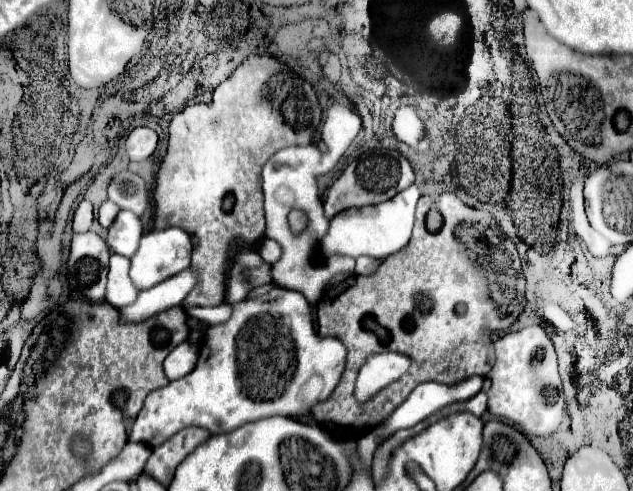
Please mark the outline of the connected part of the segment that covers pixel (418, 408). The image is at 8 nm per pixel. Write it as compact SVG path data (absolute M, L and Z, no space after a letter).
M475 375L475 377L469 377L469 379L465 379L465 381L461 381L461 383L457 383L457 385L441 385L441 383L421 383L421 385L417 385L413 391L411 391L411 395L385 419L385 423L383 425L379 425L379 427L375 427L371 433L367 433L365 437L361 437L359 439L359 451L361 451L361 457L365 459L365 463L367 465L371 465L371 457L373 457L373 451L377 449L377 445L379 445L379 439L383 437L383 435L391 435L393 431L397 431L397 429L407 429L407 427L413 427L413 425L417 425L419 421L423 421L425 417L429 417L431 413L435 413L437 409L441 409L441 407L445 407L445 405L449 405L449 403L455 403L455 401L465 401L465 399L471 399L473 395L477 395L479 391L481 391L481 385L483 385L483 377L479 377L479 375Z

